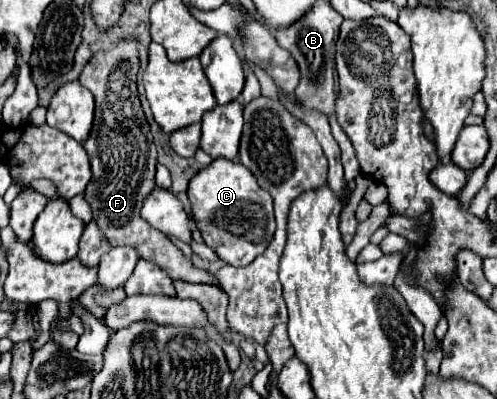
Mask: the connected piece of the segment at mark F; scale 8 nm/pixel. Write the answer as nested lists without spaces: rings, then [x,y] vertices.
[[[123,40],[113,50],[99,52],[79,76],[79,82],[85,88],[89,88],[91,94],[95,96],[93,130],[89,138],[83,142],[93,170],[91,180],[97,182],[85,188],[85,200],[93,210],[93,222],[97,222],[99,230],[113,248],[115,246],[135,248],[141,260],[153,262],[155,266],[163,268],[169,274],[169,278],[183,282],[217,284],[213,274],[197,270],[191,262],[187,262],[183,252],[175,248],[175,244],[169,238],[165,238],[165,234],[153,230],[139,214],[145,198],[155,188],[157,150],[137,96],[137,70],[139,70],[137,42]]]

